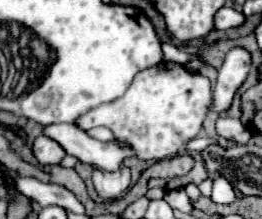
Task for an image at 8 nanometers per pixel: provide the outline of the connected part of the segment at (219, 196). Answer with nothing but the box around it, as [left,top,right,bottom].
[211,177,235,203]

